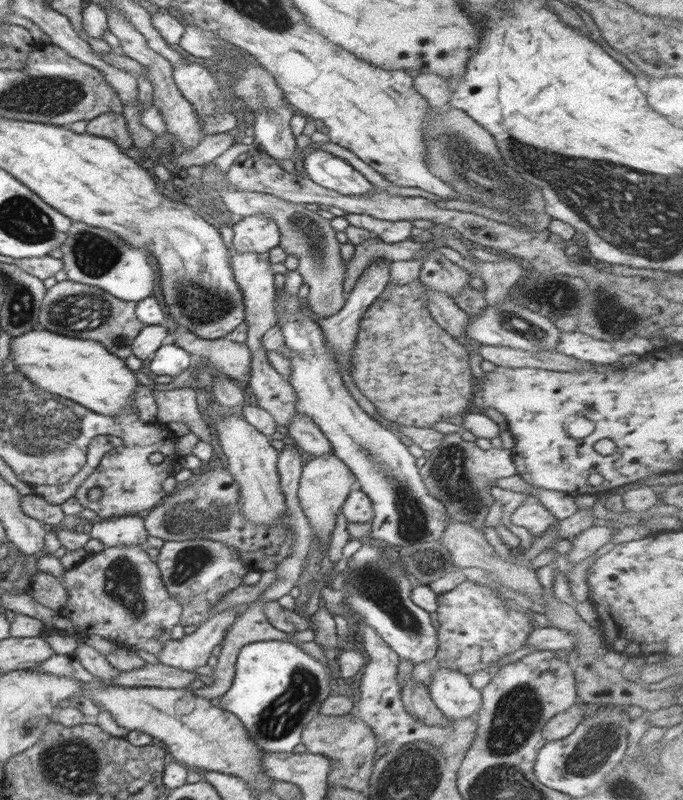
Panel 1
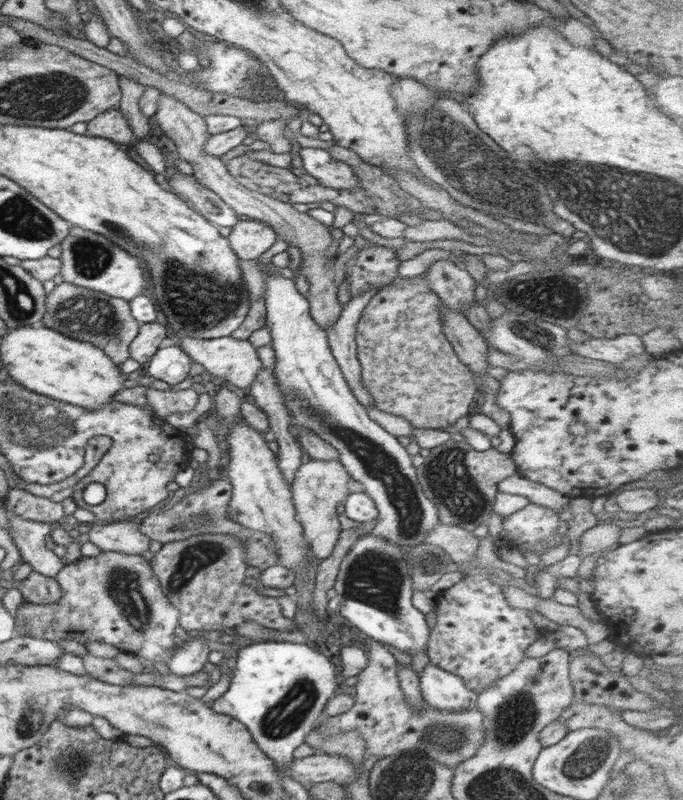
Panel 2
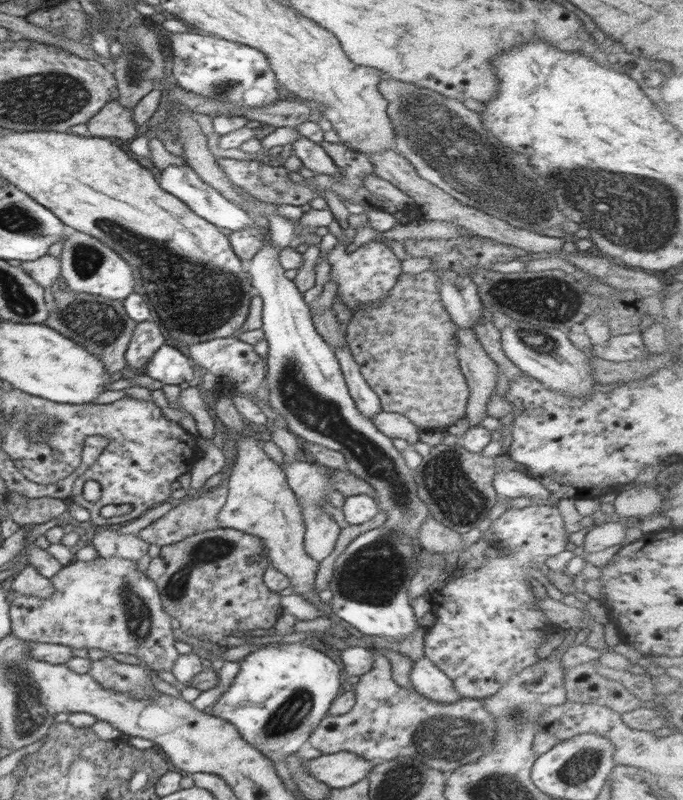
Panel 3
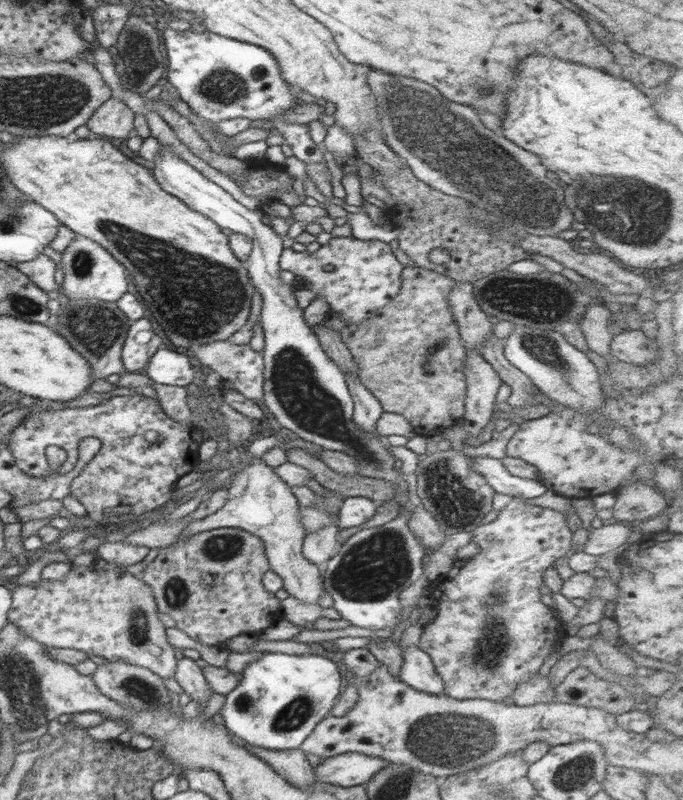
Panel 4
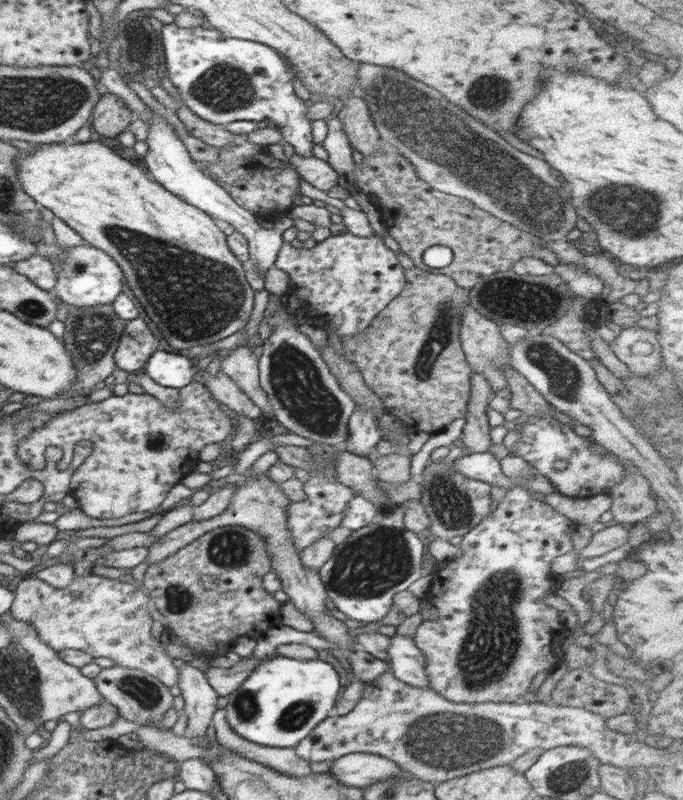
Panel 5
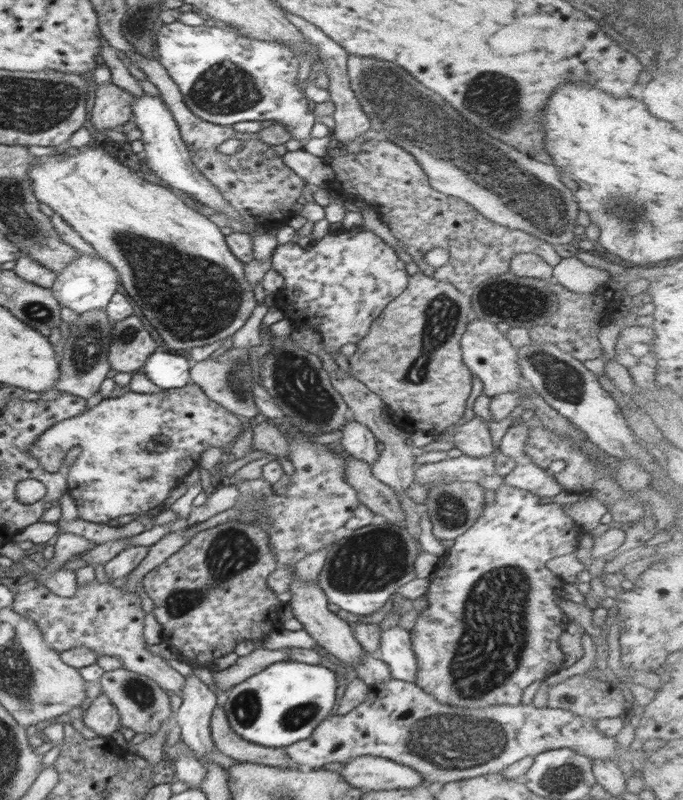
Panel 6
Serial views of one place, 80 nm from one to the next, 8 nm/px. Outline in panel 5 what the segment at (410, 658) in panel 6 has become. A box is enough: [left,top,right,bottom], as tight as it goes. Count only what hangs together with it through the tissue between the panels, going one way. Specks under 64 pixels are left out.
[388,633,429,688]

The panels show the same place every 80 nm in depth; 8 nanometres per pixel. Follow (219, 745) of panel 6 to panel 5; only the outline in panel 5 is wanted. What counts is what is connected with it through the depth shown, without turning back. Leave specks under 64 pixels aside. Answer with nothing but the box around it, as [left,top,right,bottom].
[211,709,311,777]

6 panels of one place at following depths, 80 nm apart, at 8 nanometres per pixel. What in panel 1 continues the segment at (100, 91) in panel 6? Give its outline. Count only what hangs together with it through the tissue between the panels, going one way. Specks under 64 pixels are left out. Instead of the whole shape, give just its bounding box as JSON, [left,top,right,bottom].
[85,112,133,148]

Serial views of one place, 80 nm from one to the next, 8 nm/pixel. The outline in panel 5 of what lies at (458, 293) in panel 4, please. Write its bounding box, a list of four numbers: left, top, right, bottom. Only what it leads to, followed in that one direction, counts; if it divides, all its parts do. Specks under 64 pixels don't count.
[460,300,511,394]

